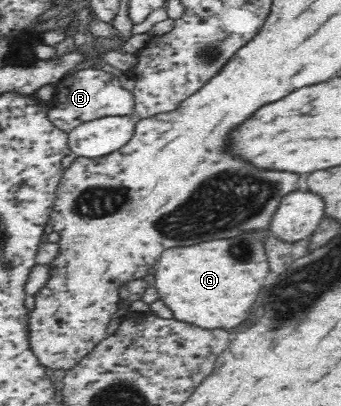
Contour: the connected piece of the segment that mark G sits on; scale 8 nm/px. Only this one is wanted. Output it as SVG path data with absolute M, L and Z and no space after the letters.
M269 229L245 233L239 237L229 238L229 241L205 243L195 247L175 247L162 253L163 257L157 263L155 271L155 289L159 299L171 309L173 319L205 329L235 329L239 323L247 321L251 315L251 307L257 301L261 287L265 285L265 277L269 273L267 255L263 247L263 239L271 235Z

